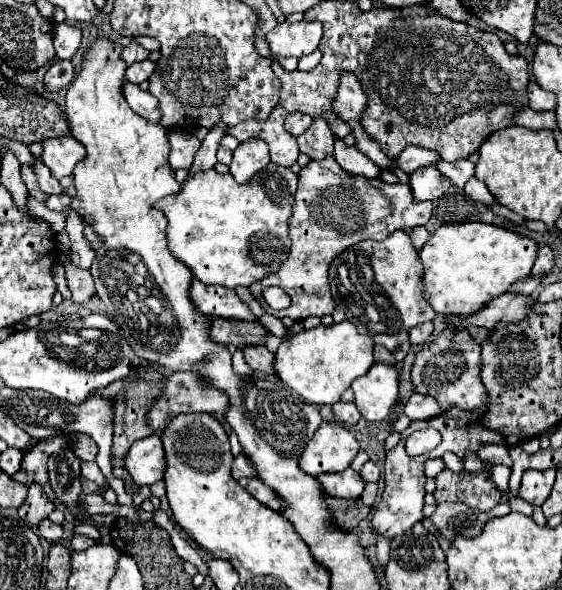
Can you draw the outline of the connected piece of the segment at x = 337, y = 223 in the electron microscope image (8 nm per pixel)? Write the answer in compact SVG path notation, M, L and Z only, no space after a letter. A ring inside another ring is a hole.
M333 156L317 162L311 160L309 166L305 166L299 174L299 188L295 194L295 204L293 204L293 216L289 218L289 236L291 236L291 252L289 258L285 260L285 264L281 264L281 268L271 274L269 278L265 278L265 282L251 286L249 290L253 292L253 296L261 302L261 306L265 308L265 312L269 312L269 304L263 298L263 290L267 286L279 286L283 288L289 298L291 298L291 306L287 310L273 310L277 318L289 316L293 320L305 320L309 316L323 316L323 314L333 314L335 310L335 302L331 298L331 290L329 290L329 278L327 278L327 270L331 260L345 250L347 246L353 246L361 240L385 240L389 234L393 234L395 230L411 230L413 226L423 226L427 224L427 220L431 218L433 212L433 204L431 202L415 202L411 188L407 184L385 184L381 180L367 180L355 174L345 172L337 160ZM345 190L353 192L355 198L345 196Z

